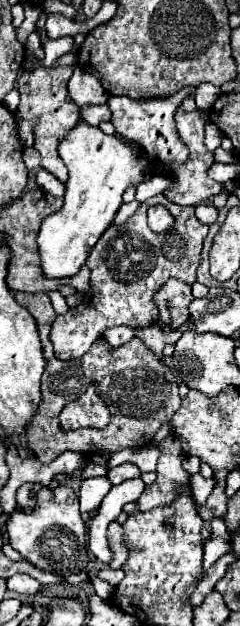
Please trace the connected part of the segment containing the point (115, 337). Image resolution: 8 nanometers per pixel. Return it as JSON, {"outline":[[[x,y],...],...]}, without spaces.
{"outline":[[[119,326],[104,333],[104,339],[108,339],[108,343],[112,343],[112,347],[124,345],[126,341],[130,341],[133,337],[134,329],[126,326]]]}

